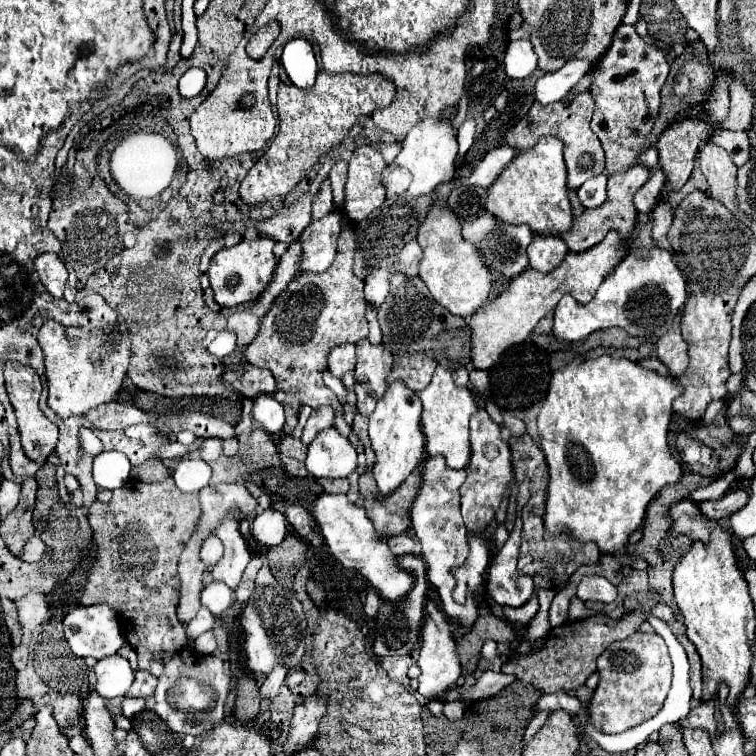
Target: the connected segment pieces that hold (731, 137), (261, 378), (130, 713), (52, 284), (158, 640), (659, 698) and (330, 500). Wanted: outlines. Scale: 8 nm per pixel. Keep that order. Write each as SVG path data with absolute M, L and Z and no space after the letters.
M719 129L709 137L709 143L723 147L731 155L737 167L741 167L743 163L751 159L749 157L749 137L745 131L721 131Z
M243 363L243 367L235 373L231 373L231 371L223 373L223 381L229 383L237 393L241 393L243 397L249 397L249 399L257 397L261 393L273 395L275 387L277 387L271 371L249 365L249 363Z
M125 697L122 703L122 713L128 719L132 719L137 713L145 709L145 699Z
M43 253L35 257L33 263L43 287L53 295L53 297L63 297L65 281L67 281L67 269L61 263L61 259L55 253Z
M167 477L159 483L141 483L131 481L121 489L113 491L109 503L93 501L87 513L87 521L93 529L95 541L95 559L91 565L91 573L87 585L81 591L79 603L107 603L111 605L125 621L129 621L131 631L127 633L127 641L133 645L139 657L139 669L149 669L149 663L159 653L177 653L187 643L185 629L175 617L175 607L179 605L179 575L177 563L179 555L189 541L197 519L199 519L199 501L197 493L183 493L177 489L173 477Z
M633 633L623 641L611 643L597 659L599 685L589 703L589 723L603 733L623 733L663 707L671 685L671 657L665 641L655 633Z
M323 493L321 497L317 497L315 507L313 507L313 517L319 523L321 535L325 539L325 543L329 545L331 553L335 555L335 559L349 569L359 571L363 577L369 579L369 583L381 593L381 597L389 599L389 601L397 601L403 599L409 591L409 579L415 579L409 571L401 569L395 561L395 555L389 551L385 541L379 541L375 537L375 529L373 523L369 521L369 517L365 515L365 511L353 503L347 501L345 495L327 495Z

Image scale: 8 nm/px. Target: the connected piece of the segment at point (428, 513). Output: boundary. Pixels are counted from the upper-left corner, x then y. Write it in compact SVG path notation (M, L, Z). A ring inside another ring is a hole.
M429 457L425 461L425 471L423 471L423 483L421 489L413 501L411 507L411 523L415 529L417 539L421 541L421 557L427 565L427 577L429 581L437 587L443 603L443 611L449 617L457 617L461 625L471 627L479 615L477 605L473 597L469 597L463 605L453 601L453 589L455 589L455 577L451 573L453 567L459 567L465 563L469 555L467 547L467 529L461 519L461 509L459 509L459 487L465 483L467 477L467 467L453 471L445 465L443 457Z

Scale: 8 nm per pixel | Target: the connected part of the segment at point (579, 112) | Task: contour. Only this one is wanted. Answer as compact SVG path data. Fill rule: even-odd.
M591 91L575 95L571 103L551 103L551 105L541 105L533 103L529 113L507 133L507 145L515 149L527 149L537 143L541 135L553 135L563 141L565 145L565 165L567 165L567 187L569 189L579 189L587 179L597 177L603 167L605 167L605 155L599 139L593 135L589 129L591 115L593 115L593 101L595 95Z

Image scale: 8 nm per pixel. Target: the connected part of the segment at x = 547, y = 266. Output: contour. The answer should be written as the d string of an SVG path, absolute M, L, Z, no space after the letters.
M535 235L527 249L529 265L541 273L549 273L559 267L567 253L567 243L563 243L559 235Z

